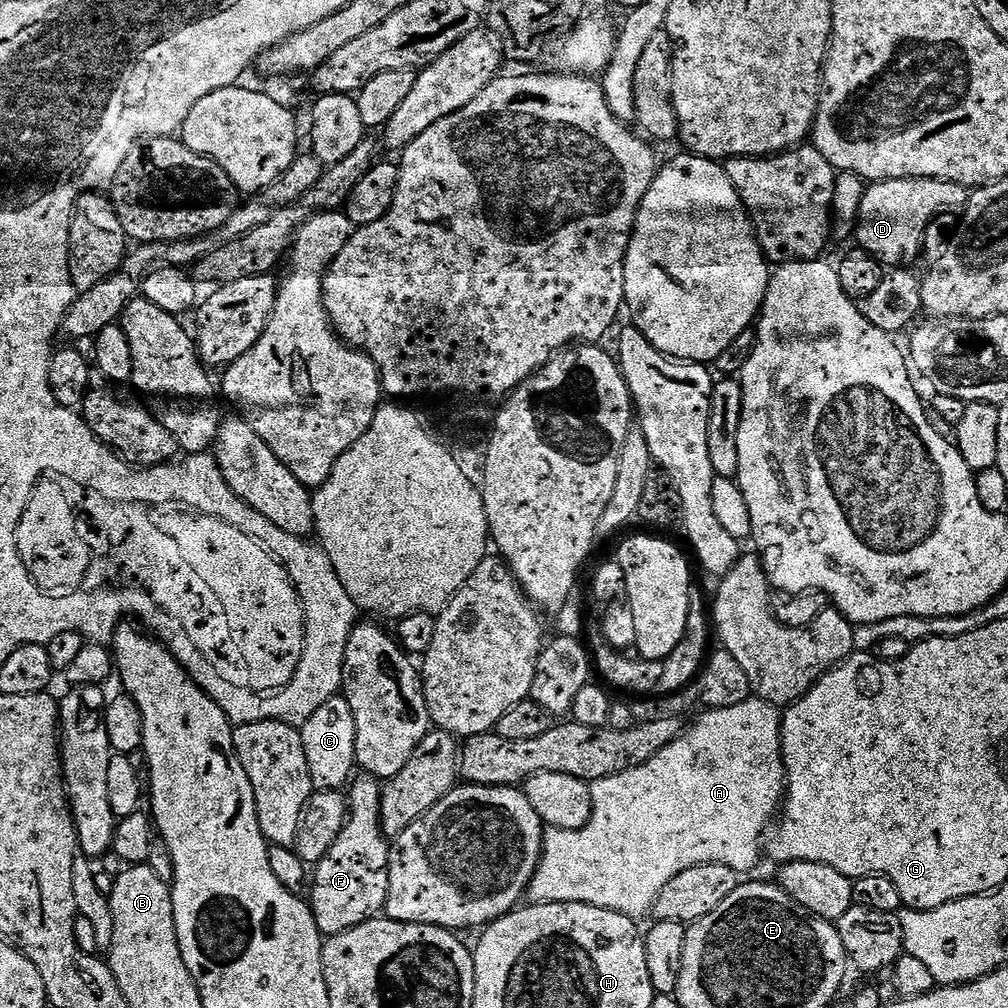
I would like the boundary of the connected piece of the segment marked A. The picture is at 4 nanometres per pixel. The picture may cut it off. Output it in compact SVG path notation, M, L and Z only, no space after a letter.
M749 698L738 702L738 706L726 706L725 708L710 708L701 711L696 725L685 727L680 737L670 746L666 746L650 762L646 762L637 768L631 768L628 772L619 772L617 776L607 776L601 780L591 781L592 790L592 816L583 828L574 830L562 830L561 828L548 828L544 833L544 849L540 854L540 865L532 875L528 883L527 899L534 904L593 904L606 910L621 912L624 916L641 918L648 916L652 910L652 903L656 901L656 895L682 870L699 864L721 864L730 866L730 870L747 874L760 860L760 848L762 852L762 840L760 835L768 824L772 815L777 815L782 804L782 797L786 792L784 778L784 762L780 759L780 721L782 712L779 707L759 698Z

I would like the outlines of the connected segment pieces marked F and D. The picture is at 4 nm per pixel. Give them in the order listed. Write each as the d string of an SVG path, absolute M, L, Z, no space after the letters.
M360 774L347 785L348 820L334 846L315 865L310 907L321 937L336 936L367 920L377 919L388 897L389 841L380 831L381 781Z
M881 180L871 183L867 188L869 189L863 194L858 206L857 245L861 251L867 252L872 259L886 268L901 265L898 263L917 248L934 216L963 209L970 195L969 189L961 184L947 184L945 180Z

